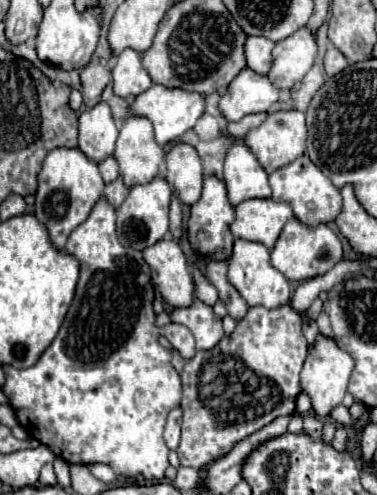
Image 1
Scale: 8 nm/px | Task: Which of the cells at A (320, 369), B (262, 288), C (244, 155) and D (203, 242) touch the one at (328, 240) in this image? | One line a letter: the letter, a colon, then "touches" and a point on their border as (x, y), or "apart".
A: apart
B: touches (278, 269)
C: apart
D: apart

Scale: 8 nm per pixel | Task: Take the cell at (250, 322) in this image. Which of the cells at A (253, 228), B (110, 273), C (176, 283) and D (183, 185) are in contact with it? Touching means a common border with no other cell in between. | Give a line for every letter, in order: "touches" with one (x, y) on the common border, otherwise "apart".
A: apart
B: touches (181, 389)
C: apart
D: apart

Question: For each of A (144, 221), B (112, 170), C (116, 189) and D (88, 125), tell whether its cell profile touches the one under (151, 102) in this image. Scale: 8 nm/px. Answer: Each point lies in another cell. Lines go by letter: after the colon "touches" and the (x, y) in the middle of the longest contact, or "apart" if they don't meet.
A: apart
B: apart
C: apart
D: apart

